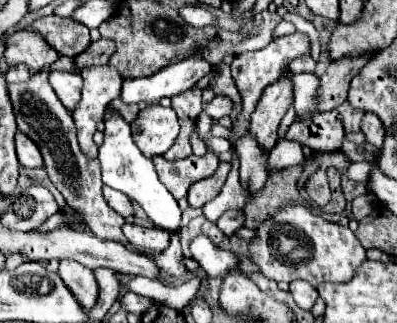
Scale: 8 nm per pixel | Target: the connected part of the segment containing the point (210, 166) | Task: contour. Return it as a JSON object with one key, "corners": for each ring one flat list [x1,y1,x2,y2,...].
{"corners":[[207,153,205,157,187,157,179,161,165,161,163,157,153,157,157,175,161,183,171,191,175,199,187,197,187,191,193,183,211,177,217,171,219,159,213,153]]}

